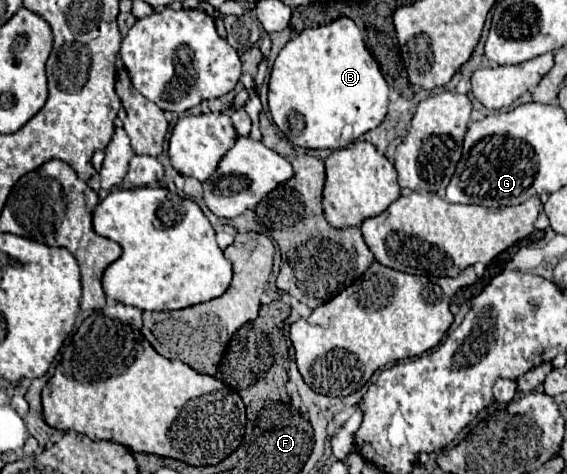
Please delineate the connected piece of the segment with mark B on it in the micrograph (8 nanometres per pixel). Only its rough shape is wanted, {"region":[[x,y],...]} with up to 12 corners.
{"region":[[351,18],[279,52],[269,112],[301,148],[377,128],[389,86]]}

